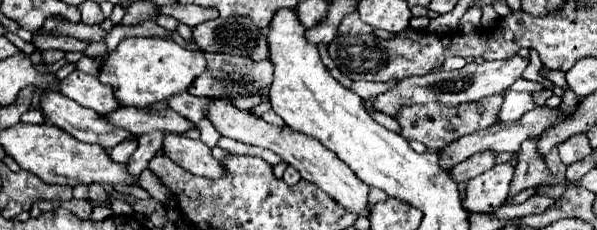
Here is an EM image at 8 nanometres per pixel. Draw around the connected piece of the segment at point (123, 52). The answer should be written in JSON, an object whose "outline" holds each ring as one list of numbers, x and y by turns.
{"outline":[[125,38,101,66,99,80,113,86,121,106,151,108,155,102,185,92,205,70,203,52,191,52,169,38]]}

